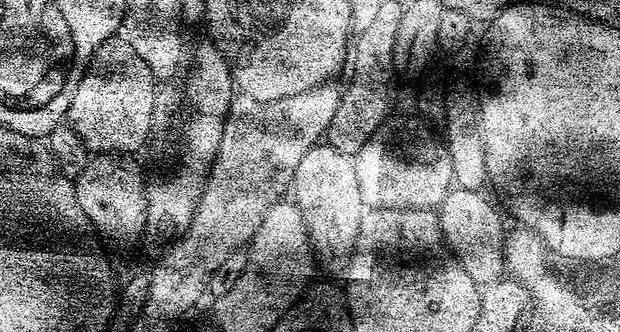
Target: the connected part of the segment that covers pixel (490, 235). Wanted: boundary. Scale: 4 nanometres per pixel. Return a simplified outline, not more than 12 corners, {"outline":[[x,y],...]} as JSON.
{"outline":[[478,189],[438,206],[448,249],[480,287],[505,273],[505,228]]}

